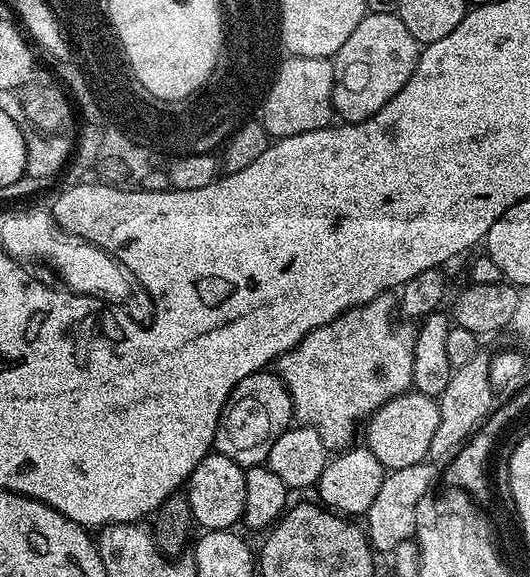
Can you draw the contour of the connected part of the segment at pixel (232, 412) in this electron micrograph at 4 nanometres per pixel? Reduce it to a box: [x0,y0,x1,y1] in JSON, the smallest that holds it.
[213,372,294,465]

